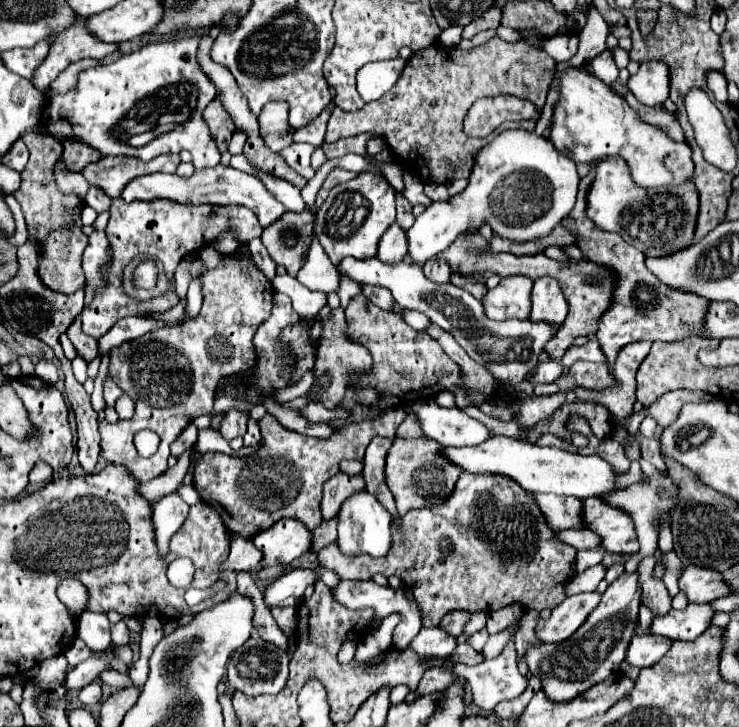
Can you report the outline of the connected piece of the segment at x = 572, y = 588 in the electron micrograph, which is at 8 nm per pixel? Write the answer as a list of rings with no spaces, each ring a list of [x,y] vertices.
[[[596,565],[586,569],[580,575],[574,575],[570,579],[570,583],[566,583],[566,595],[576,595],[576,593],[586,593],[586,591],[596,591],[598,583],[604,579],[606,575],[606,567],[604,565]]]

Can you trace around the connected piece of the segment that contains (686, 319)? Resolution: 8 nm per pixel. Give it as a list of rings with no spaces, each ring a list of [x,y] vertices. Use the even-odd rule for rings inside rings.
[[[600,159],[592,161],[590,173],[580,179],[578,201],[576,201],[574,209],[570,211],[570,215],[566,217],[566,221],[562,221],[562,225],[578,237],[578,247],[586,259],[608,265],[618,275],[618,285],[614,291],[614,305],[606,311],[606,315],[602,315],[602,319],[598,323],[598,333],[596,333],[600,349],[606,357],[606,363],[610,367],[614,367],[618,351],[628,343],[644,341],[644,339],[648,339],[648,341],[676,341],[676,339],[688,337],[694,329],[700,329],[710,301],[704,297],[684,293],[684,291],[674,291],[674,289],[662,285],[646,269],[644,255],[638,249],[634,249],[632,245],[626,245],[626,241],[622,241],[622,237],[618,237],[618,233],[606,233],[606,231],[598,229],[586,217],[586,193],[594,181],[598,163],[600,163]]]

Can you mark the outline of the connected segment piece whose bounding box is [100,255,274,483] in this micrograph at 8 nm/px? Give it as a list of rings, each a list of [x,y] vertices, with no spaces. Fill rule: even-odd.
[[[222,257],[214,269],[206,269],[200,261],[194,261],[190,275],[192,279],[200,279],[204,295],[202,309],[190,323],[156,329],[110,349],[112,379],[132,397],[136,409],[130,419],[118,419],[118,423],[100,421],[100,455],[106,463],[128,467],[128,473],[138,483],[150,481],[168,469],[170,443],[196,417],[210,415],[218,383],[224,377],[254,367],[256,349],[252,337],[258,325],[270,317],[274,287],[252,257]],[[142,429],[150,429],[160,437],[160,447],[150,457],[140,457],[134,447],[134,435]]]

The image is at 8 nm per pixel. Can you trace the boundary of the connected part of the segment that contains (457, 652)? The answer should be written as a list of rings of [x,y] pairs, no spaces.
[[[460,643],[460,645],[454,649],[450,661],[460,661],[460,663],[464,663],[464,665],[478,665],[478,663],[484,661],[484,657],[482,657],[478,651],[474,651],[474,649],[470,647],[470,643]]]

